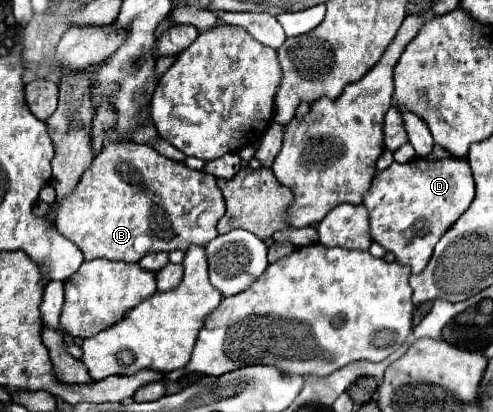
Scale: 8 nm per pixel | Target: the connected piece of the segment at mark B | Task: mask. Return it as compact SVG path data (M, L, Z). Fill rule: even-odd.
M109 142L103 146L101 154L95 156L93 164L83 172L79 184L71 190L67 198L63 198L59 204L38 201L33 212L39 217L53 214L57 230L81 248L85 260L107 258L121 262L139 262L144 256L143 250L185 252L191 244L207 246L217 236L217 222L225 214L225 200L221 190L217 188L215 176L191 170L183 162L169 160L147 144ZM143 238L151 240L151 244L145 245L146 249L143 249Z

